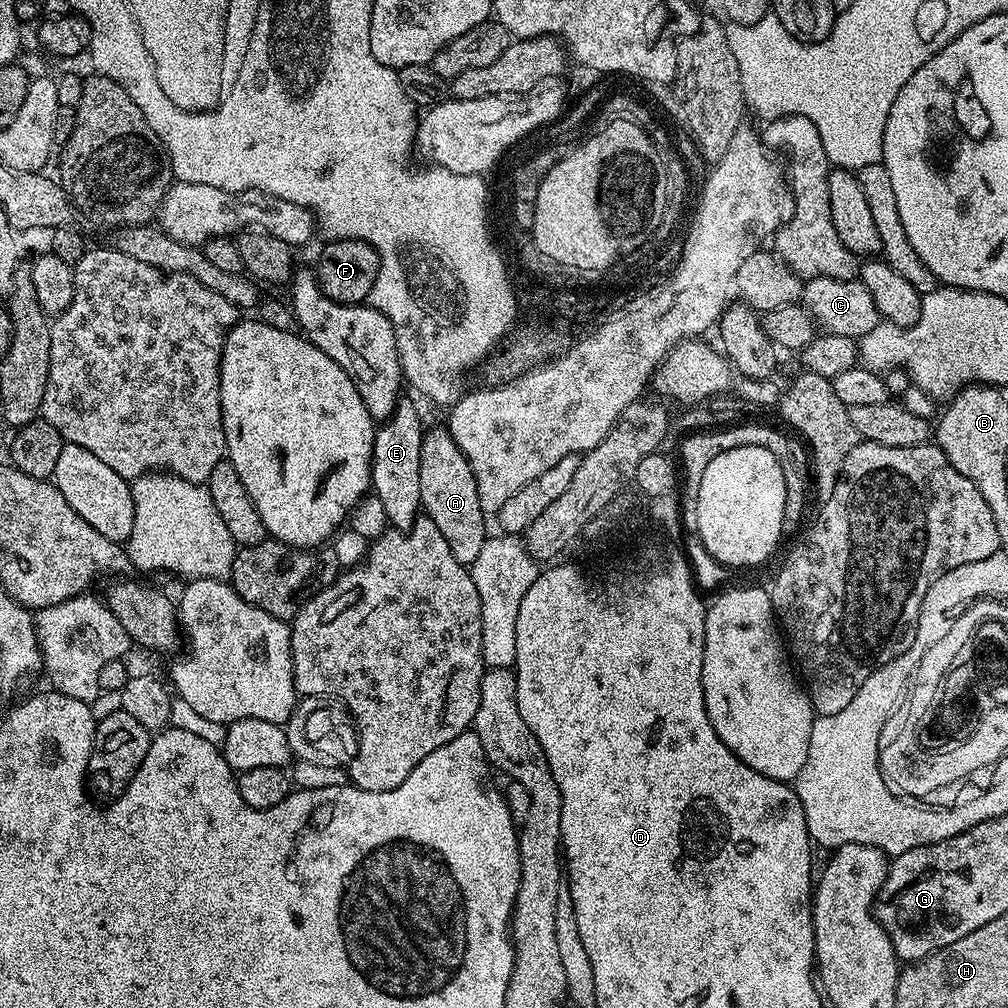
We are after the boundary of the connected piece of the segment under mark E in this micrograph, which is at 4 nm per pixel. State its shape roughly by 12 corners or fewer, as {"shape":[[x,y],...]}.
{"shape":[[400,399],[376,428],[371,491],[407,530],[421,515],[426,424]]}

